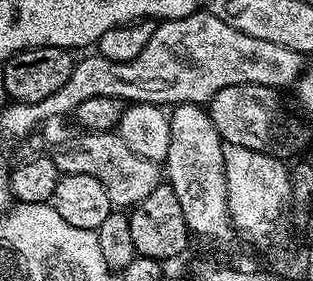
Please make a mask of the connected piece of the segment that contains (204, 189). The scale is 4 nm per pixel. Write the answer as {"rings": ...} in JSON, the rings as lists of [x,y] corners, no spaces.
{"rings":[[[177,103],[169,113],[170,145],[164,161],[164,174],[167,185],[174,188],[174,194],[181,205],[183,219],[186,220],[189,231],[193,235],[204,236],[218,242],[228,241],[234,227],[228,208],[228,193],[226,192],[225,162],[223,160],[223,138],[214,128],[207,109],[199,103]]]}

